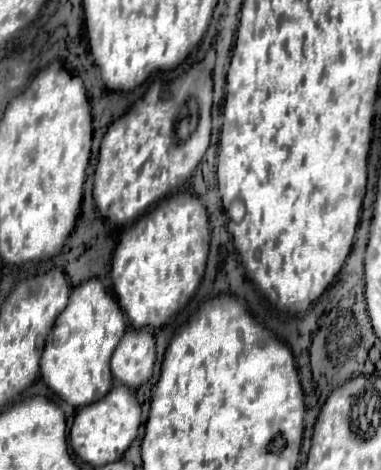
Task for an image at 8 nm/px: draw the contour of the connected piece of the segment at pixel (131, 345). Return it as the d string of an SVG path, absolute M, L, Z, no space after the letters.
M127 328L127 336L111 356L111 372L115 382L137 390L153 374L155 366L155 338L147 328Z

